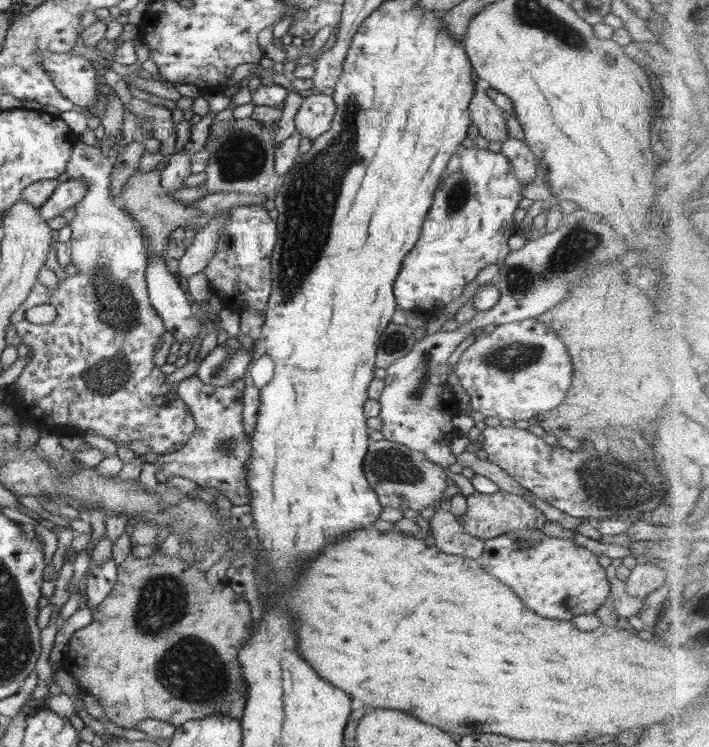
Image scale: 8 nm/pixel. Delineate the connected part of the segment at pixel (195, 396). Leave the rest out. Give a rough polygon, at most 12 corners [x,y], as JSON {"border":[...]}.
{"border":[[196,375],[176,387],[196,429],[173,454],[144,454],[181,476],[249,504],[252,455],[240,385]]}

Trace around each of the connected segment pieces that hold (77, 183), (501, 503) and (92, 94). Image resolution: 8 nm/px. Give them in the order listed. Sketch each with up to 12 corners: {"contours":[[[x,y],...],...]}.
{"contours":[[[84,181],[59,183],[39,207],[47,222],[84,199]],[[517,494],[465,497],[457,520],[484,541],[513,531],[542,531],[549,521]],[[36,51],[56,88],[87,110],[98,98],[96,69],[70,53]]]}

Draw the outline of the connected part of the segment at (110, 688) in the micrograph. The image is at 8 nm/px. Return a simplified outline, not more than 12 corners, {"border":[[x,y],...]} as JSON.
{"border":[[164,554],[117,567],[68,662],[106,718],[242,718],[252,608]]}

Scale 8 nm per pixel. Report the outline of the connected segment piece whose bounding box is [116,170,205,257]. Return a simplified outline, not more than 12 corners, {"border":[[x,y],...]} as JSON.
{"border":[[159,170],[122,186],[124,208],[146,248],[166,256],[167,238],[205,214],[170,197]]}

